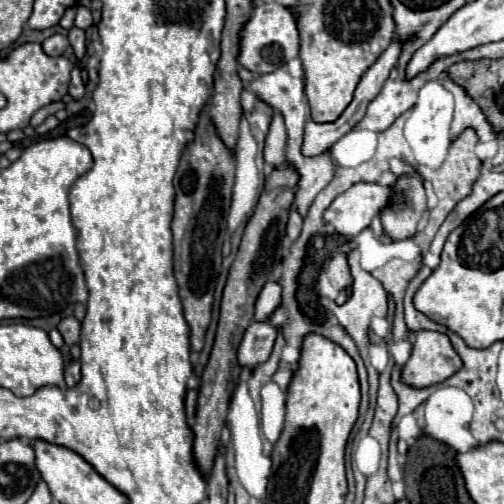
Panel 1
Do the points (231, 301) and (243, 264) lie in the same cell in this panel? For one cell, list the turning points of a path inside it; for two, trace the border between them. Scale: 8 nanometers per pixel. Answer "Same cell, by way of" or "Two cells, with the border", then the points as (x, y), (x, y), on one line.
Same cell, by way of (241, 284)

